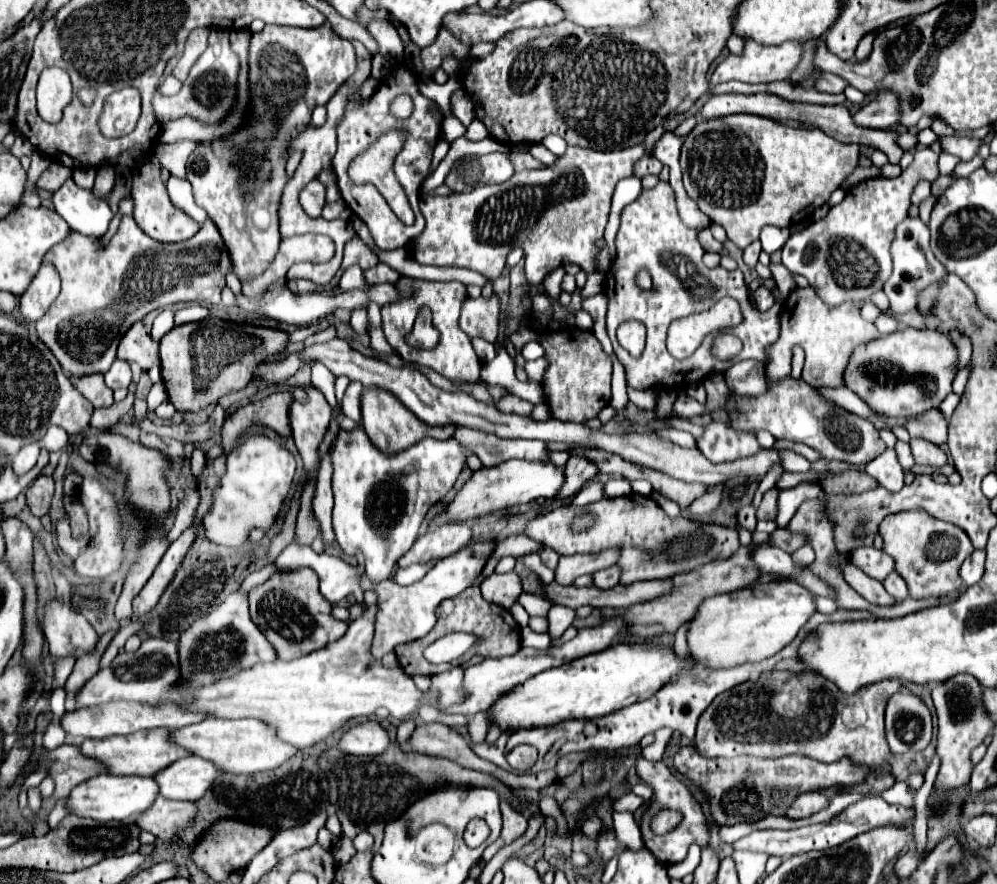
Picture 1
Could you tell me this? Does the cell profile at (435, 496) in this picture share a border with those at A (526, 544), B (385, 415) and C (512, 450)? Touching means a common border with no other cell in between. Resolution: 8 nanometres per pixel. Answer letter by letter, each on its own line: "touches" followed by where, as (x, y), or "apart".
A: touches (376, 581)
B: touches (404, 449)
C: touches (463, 444)

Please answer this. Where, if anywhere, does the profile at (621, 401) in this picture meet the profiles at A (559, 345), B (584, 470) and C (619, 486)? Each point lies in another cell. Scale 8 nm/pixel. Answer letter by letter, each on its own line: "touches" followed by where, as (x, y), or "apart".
A: touches (611, 378)
B: apart
C: apart

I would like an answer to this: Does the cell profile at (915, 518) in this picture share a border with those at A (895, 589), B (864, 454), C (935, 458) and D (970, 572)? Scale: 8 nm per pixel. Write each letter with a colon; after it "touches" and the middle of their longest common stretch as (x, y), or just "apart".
A: touches (904, 582)
B: apart
C: apart
D: touches (960, 567)

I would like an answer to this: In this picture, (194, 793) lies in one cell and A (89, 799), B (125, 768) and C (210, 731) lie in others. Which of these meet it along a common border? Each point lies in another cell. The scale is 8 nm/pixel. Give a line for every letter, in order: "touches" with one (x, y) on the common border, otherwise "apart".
A: touches (156, 784)
B: touches (170, 764)
C: touches (209, 761)

